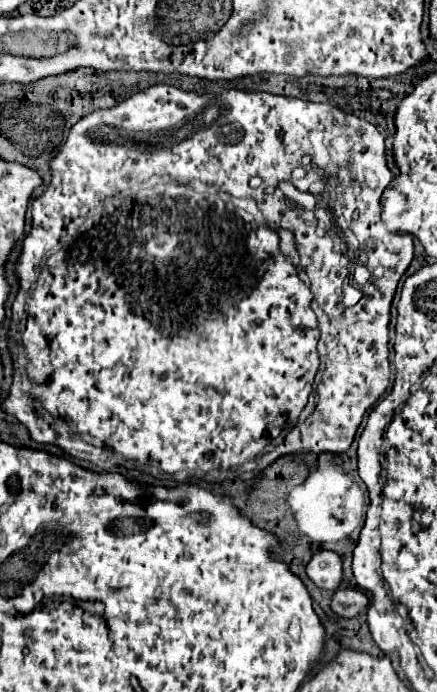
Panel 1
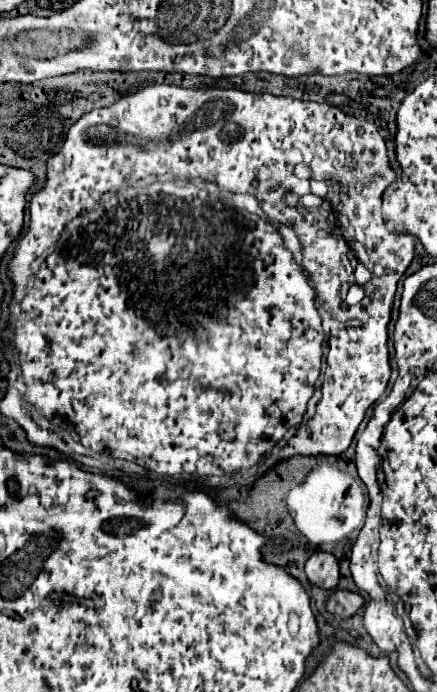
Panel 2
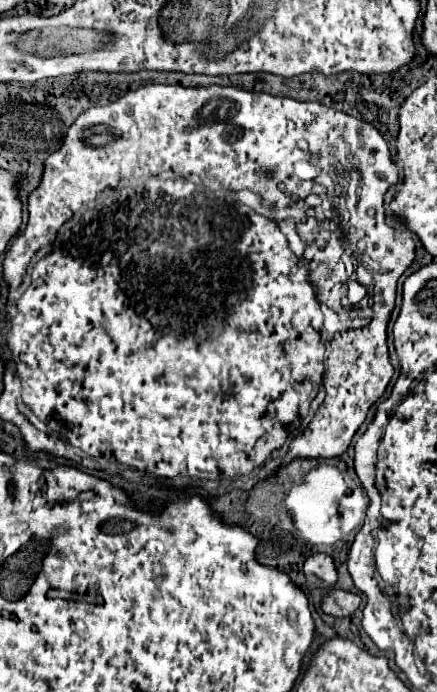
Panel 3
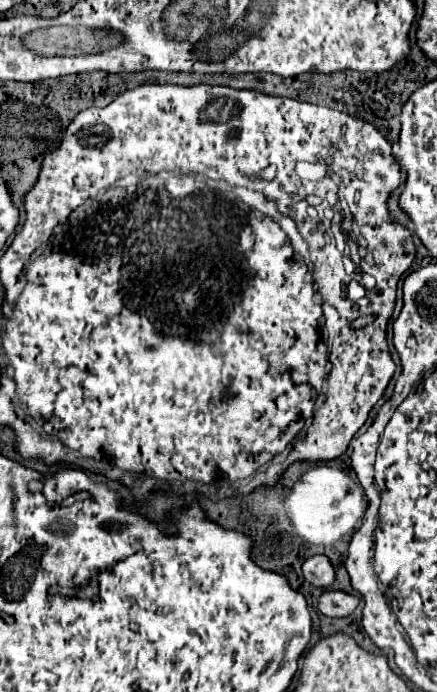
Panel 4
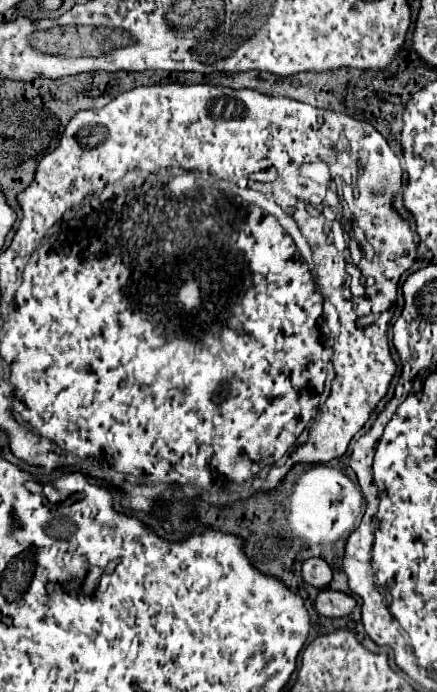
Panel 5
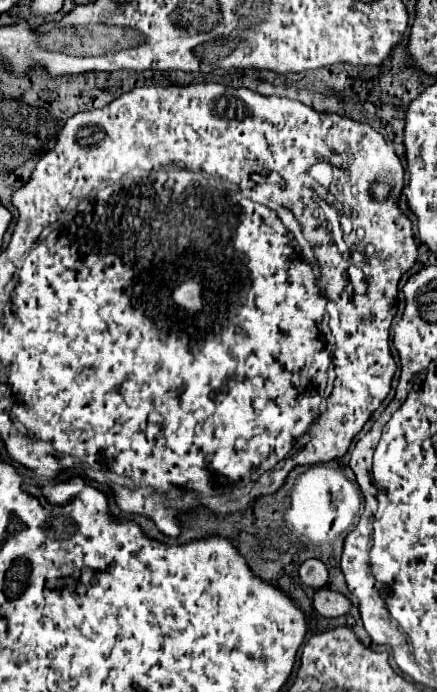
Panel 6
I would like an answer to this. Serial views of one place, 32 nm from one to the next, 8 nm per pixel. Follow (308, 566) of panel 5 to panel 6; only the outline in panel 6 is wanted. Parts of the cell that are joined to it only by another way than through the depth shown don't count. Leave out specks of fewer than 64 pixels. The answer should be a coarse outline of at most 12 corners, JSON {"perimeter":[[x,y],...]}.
{"perimeter":[[306,560],[298,576],[310,588],[328,582],[328,570],[320,560]]}

